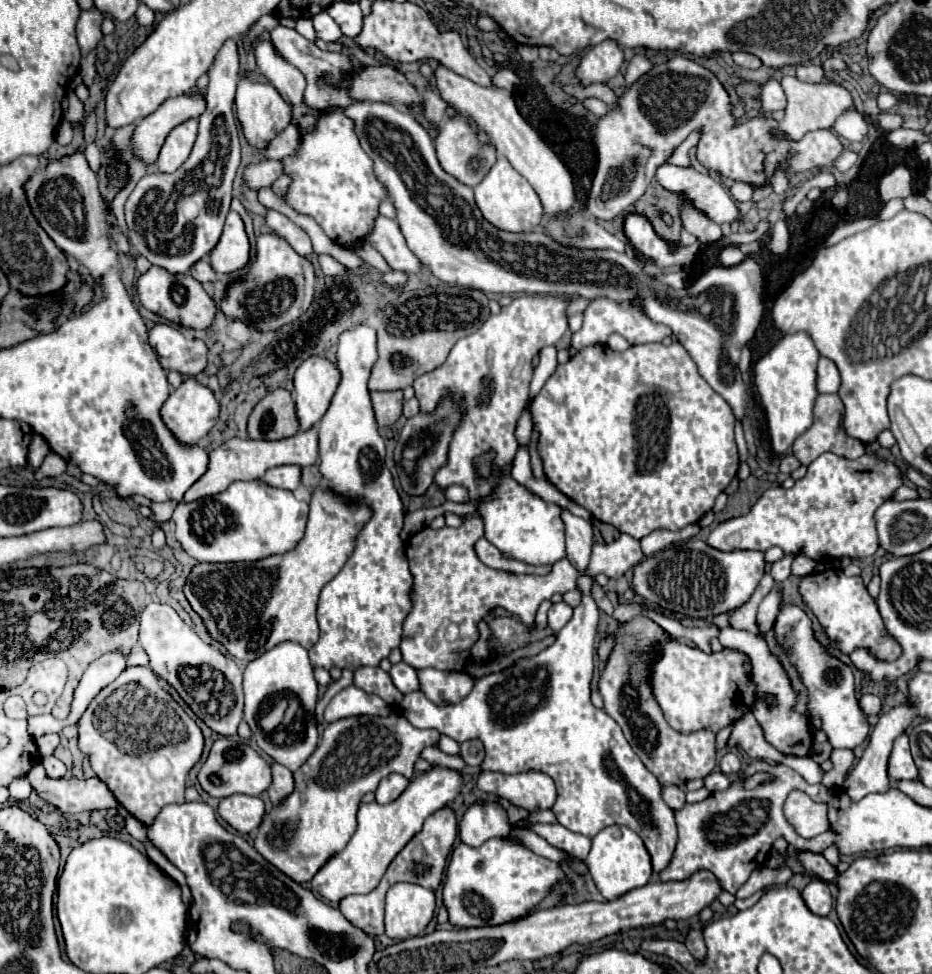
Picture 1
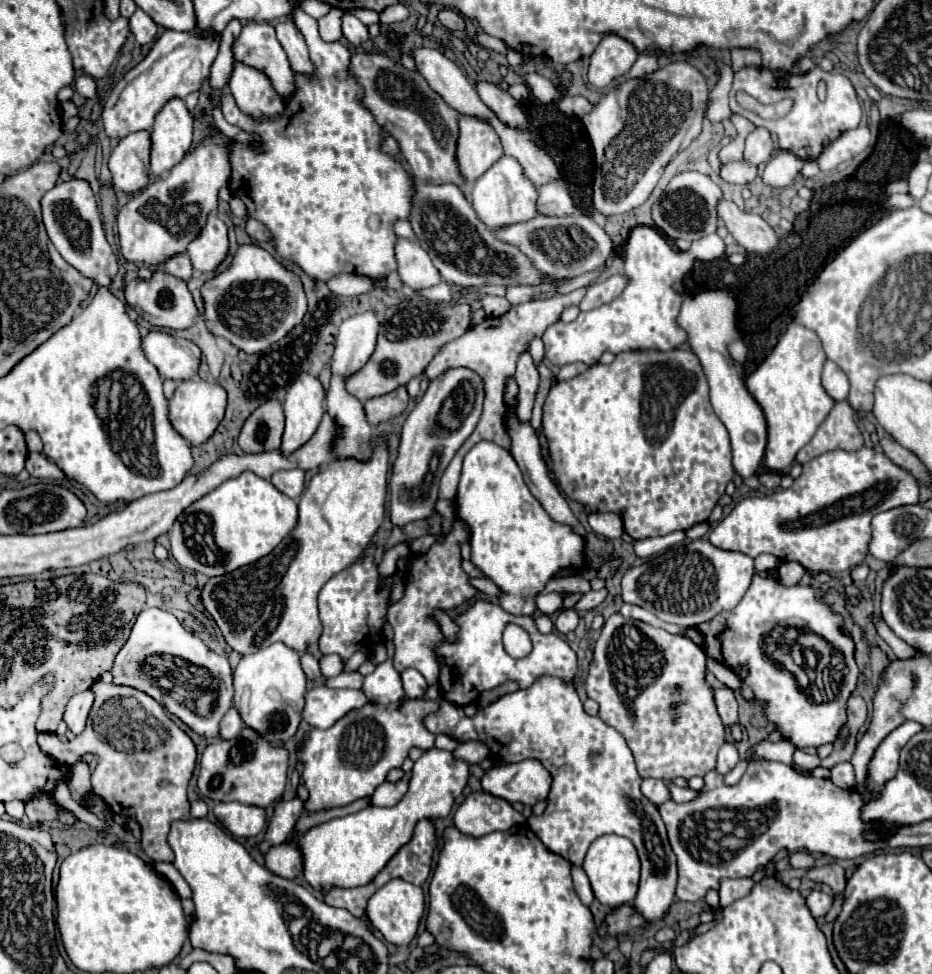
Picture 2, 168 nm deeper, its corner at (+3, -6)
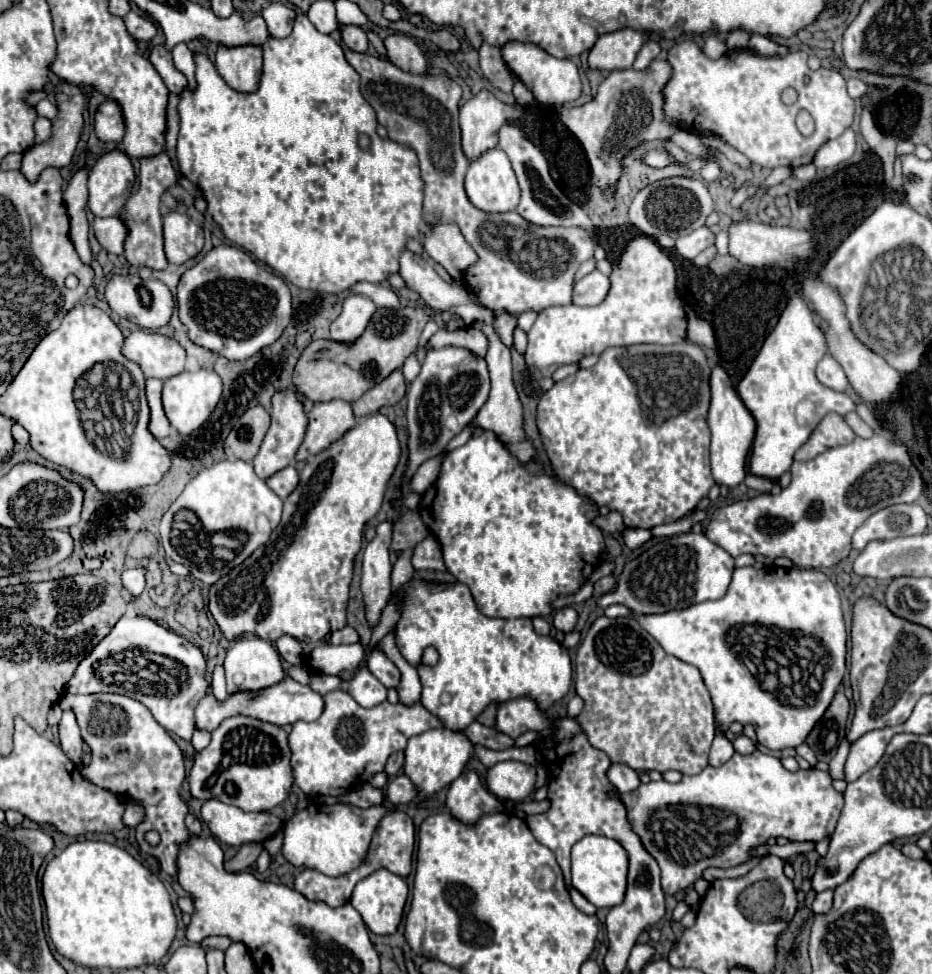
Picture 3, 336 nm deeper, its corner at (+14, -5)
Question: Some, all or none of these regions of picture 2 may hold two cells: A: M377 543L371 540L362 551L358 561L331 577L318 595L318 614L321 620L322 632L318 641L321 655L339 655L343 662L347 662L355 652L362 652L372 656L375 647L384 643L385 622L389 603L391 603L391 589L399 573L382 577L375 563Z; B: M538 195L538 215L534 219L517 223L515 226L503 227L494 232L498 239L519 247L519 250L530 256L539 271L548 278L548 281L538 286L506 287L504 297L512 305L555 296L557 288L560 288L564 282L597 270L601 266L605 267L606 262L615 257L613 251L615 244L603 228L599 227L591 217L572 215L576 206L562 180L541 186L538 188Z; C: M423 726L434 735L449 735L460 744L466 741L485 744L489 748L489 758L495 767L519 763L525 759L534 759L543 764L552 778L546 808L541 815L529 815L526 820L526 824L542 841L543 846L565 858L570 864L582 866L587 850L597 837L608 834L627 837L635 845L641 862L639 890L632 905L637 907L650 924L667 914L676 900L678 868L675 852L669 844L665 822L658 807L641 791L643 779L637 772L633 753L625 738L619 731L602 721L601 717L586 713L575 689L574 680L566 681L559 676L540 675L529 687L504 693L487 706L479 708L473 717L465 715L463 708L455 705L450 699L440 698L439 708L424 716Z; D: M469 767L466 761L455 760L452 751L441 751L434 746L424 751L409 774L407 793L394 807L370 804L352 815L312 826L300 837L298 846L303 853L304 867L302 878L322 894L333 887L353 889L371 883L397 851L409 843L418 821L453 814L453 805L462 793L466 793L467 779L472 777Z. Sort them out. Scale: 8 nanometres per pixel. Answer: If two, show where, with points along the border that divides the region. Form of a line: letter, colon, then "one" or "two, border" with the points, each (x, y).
A: one
B: two, border (538, 214), (555, 216), (571, 215)
C: one
D: one

